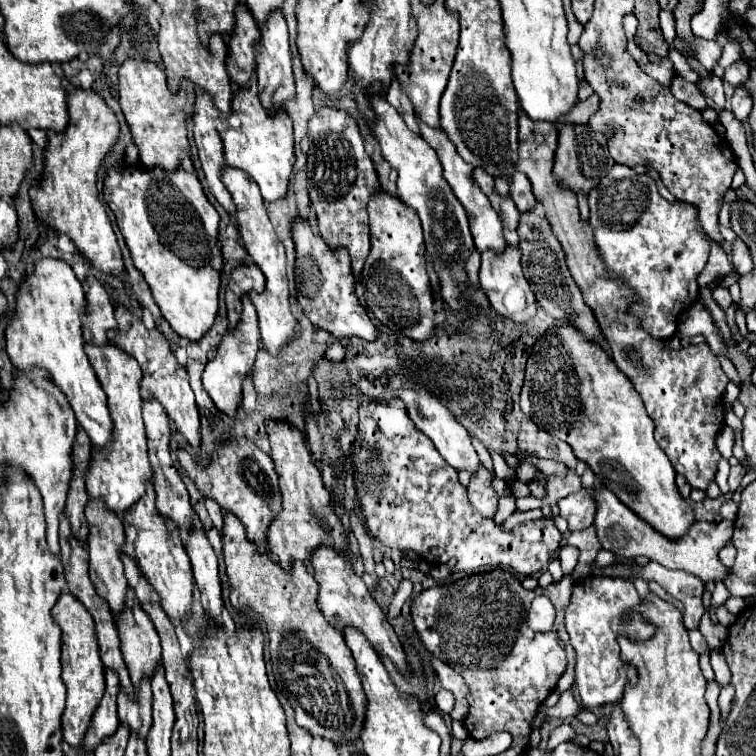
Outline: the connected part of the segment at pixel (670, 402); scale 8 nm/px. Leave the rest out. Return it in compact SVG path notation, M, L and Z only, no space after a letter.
M523 111L519 113L519 165L515 167L517 171L525 173L533 185L533 193L537 195L537 201L545 207L547 219L551 223L551 229L557 233L557 239L561 241L565 253L567 253L567 265L569 271L575 279L575 283L583 289L583 297L585 303L595 311L603 335L611 347L611 355L613 361L617 363L617 367L631 379L635 391L639 393L639 397L645 403L647 415L653 419L655 423L655 439L659 443L659 447L665 451L665 455L669 457L669 461L673 463L675 471L681 473L691 487L707 491L709 483L715 481L715 473L717 473L717 461L721 459L721 453L717 451L715 445L715 437L717 433L723 429L725 425L725 401L723 401L723 393L725 393L725 385L729 383L727 375L723 373L719 359L713 355L713 351L709 349L707 343L699 343L699 345L689 345L687 349L663 349L663 343L655 337L651 337L647 331L643 331L643 327L639 325L639 321L631 315L627 315L627 305L631 305L631 301L635 301L633 291L621 283L621 279L613 277L611 273L607 273L605 265L601 263L597 251L595 251L595 243L593 243L593 231L587 223L581 221L579 209L577 207L577 195L569 189L561 189L561 185L555 181L551 169L553 169L553 155L557 149L557 127L553 123L535 123L531 121Z

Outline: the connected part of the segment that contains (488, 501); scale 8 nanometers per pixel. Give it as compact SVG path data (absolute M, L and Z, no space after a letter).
M481 467L477 475L471 477L471 483L467 487L467 495L469 495L469 501L473 505L473 509L481 515L481 517L487 517L487 519L493 519L495 515L495 501L499 499L495 489L491 487L491 473Z

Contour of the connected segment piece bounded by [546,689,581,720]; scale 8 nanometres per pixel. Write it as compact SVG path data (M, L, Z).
M567 689L561 694L558 703L547 709L546 715L548 720L565 719L569 716L576 716L581 710L581 706L576 702L572 689Z

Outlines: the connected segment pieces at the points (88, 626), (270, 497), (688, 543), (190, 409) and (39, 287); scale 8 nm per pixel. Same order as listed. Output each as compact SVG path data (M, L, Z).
M61 593L51 615L53 615L53 621L63 631L61 665L63 665L63 683L67 687L67 707L65 707L63 719L61 719L63 739L71 747L79 747L91 725L95 707L99 707L99 701L105 693L105 667L99 657L99 645L97 645L97 637L95 637L93 617L87 613L87 609L83 609L81 601L75 601L75 597L71 597L71 593Z
M235 439L227 441L219 447L219 455L207 465L199 467L189 453L177 451L179 463L185 469L187 477L195 483L199 493L203 497L213 497L221 511L233 513L247 531L247 537L251 543L257 545L259 553L271 553L267 545L267 533L271 523L279 517L283 509L281 501L281 489L279 489L279 475L275 473L275 465L269 455L265 455L257 445L253 445L247 439Z
M597 487L595 493L593 493L593 499L595 499L595 505L597 505L593 527L597 529L597 537L603 545L603 549L613 551L621 559L645 557L649 561L661 563L667 569L685 569L687 573L699 577L701 581L715 581L715 579L723 579L727 575L727 569L719 563L717 553L731 539L731 533L733 533L731 521L721 521L721 523L697 521L683 539L671 541L671 539L663 537L661 533L657 533L651 525L641 521L609 489Z
M117 307L115 309L115 319L117 319L117 327L119 333L111 333L109 341L115 345L123 345L123 351L131 357L137 359L137 363L143 369L143 379L141 379L141 397L147 399L157 399L165 413L173 419L177 431L187 439L187 443L191 445L191 449L197 453L197 457L201 455L201 435L199 435L199 409L195 403L195 395L193 389L189 387L189 377L187 371L181 369L177 365L177 359L173 355L173 351L169 349L169 341L165 339L163 333L159 331L147 331L143 321L137 319L135 315L131 315L127 309Z
M41 259L35 263L35 271L19 287L17 311L5 329L7 355L13 367L25 375L29 375L33 367L45 369L51 381L65 393L93 447L103 449L113 439L113 421L109 417L107 397L85 353L83 317L85 293L73 269L65 261Z

